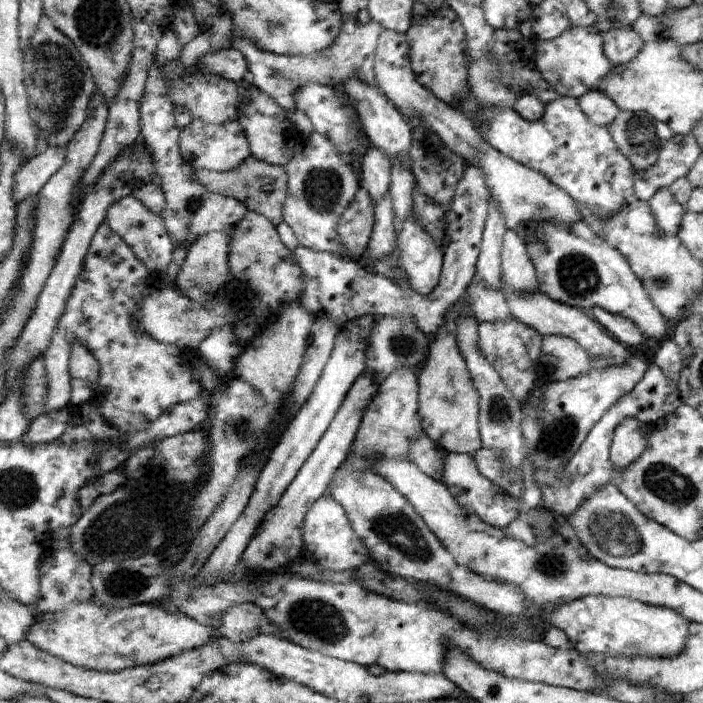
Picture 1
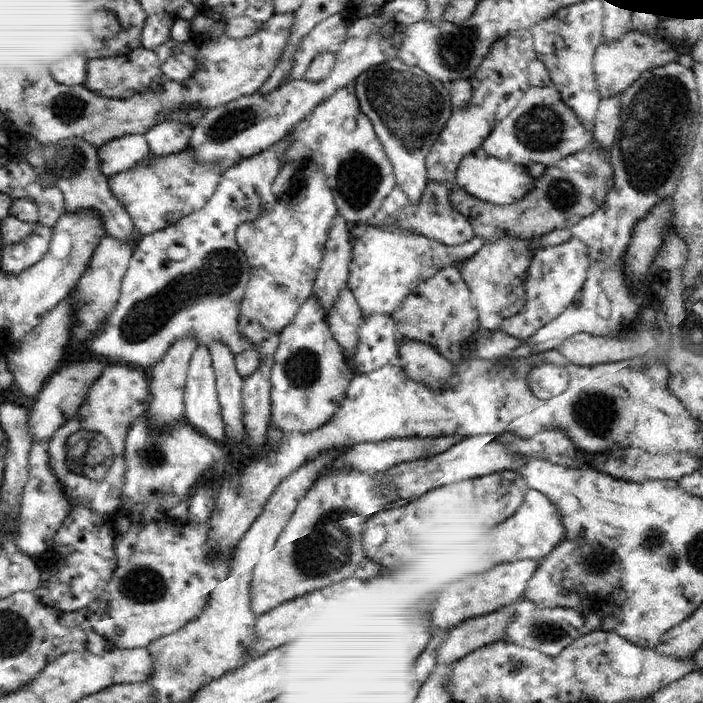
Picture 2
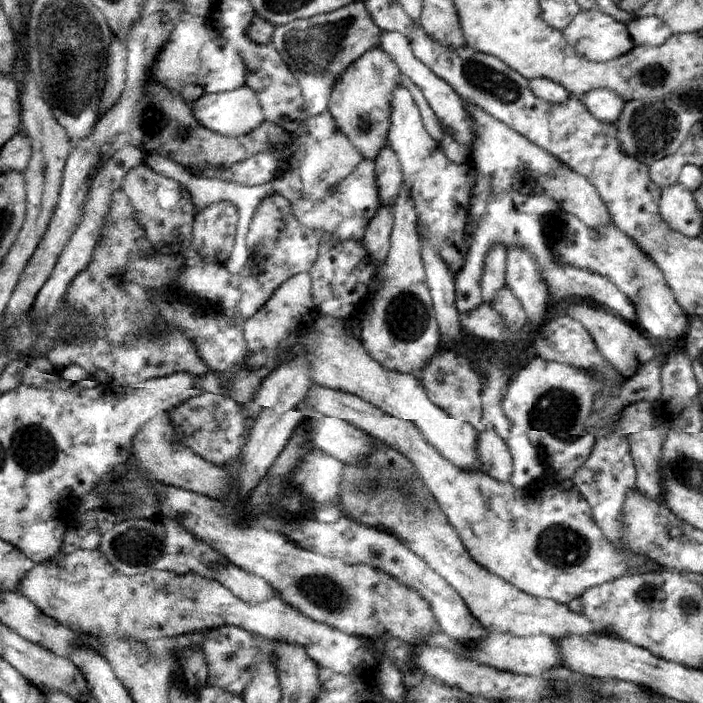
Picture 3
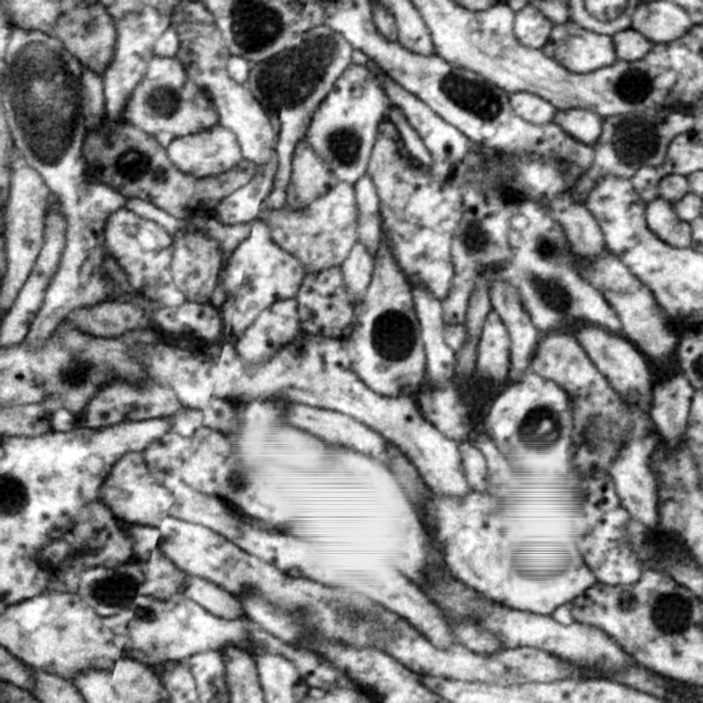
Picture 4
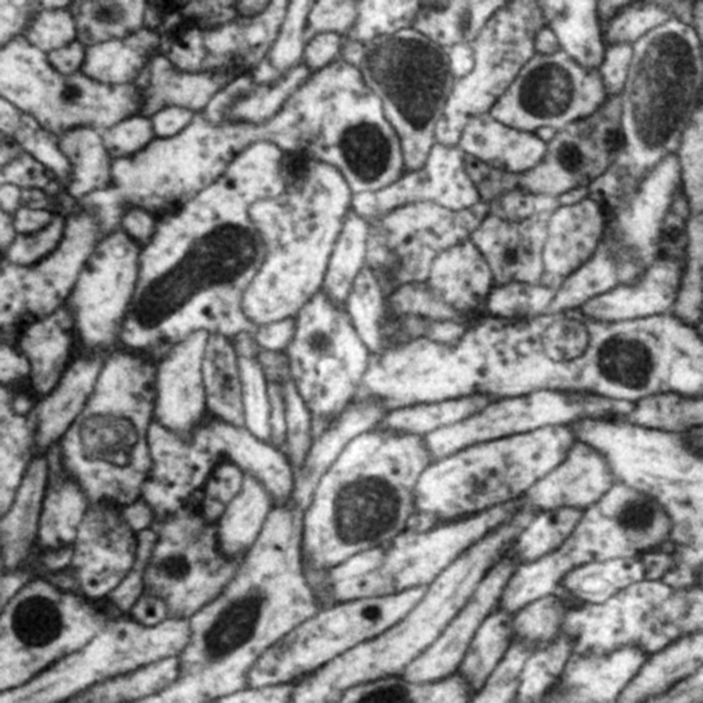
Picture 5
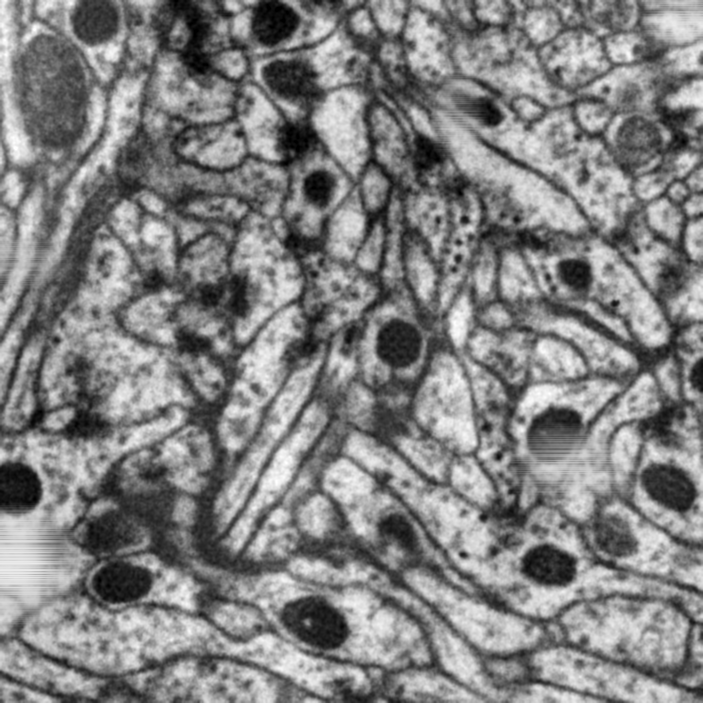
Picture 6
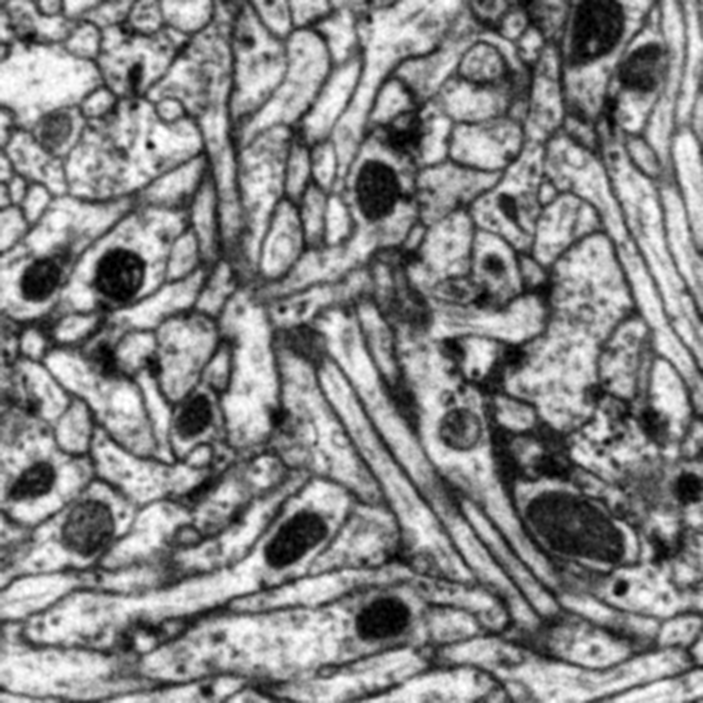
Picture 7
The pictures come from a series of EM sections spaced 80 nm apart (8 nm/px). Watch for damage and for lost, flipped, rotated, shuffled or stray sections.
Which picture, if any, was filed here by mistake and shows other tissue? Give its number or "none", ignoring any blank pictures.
none

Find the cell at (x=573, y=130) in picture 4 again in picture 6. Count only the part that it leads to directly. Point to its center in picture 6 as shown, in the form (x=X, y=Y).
(x=591, y=115)

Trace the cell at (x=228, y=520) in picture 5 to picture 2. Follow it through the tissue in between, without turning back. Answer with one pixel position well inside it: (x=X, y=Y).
(x=616, y=407)

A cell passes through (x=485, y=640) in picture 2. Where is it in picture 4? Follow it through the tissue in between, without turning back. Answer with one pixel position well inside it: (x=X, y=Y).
(x=217, y=601)

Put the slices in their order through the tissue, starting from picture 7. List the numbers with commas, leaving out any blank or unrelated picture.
7, 1, 6, 3, 4, 2, 5

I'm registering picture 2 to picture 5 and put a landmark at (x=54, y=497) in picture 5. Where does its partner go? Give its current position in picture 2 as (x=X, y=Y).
(x=33, y=511)

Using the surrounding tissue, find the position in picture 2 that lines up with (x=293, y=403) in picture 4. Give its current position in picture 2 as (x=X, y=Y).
(x=394, y=440)

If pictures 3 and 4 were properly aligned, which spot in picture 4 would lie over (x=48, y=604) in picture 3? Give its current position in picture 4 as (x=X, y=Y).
(x=30, y=650)

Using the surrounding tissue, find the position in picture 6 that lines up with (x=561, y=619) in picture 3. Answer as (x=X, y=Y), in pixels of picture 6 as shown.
(x=545, y=639)

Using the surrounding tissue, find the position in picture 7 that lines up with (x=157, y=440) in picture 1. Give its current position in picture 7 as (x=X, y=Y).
(x=545, y=440)

